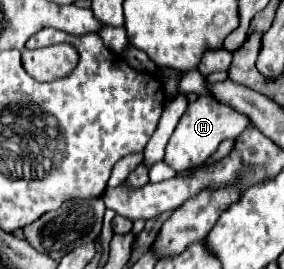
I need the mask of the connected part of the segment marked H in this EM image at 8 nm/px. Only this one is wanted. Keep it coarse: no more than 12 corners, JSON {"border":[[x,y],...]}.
{"border":[[210,96],[188,104],[164,162],[198,168],[250,118]]}

